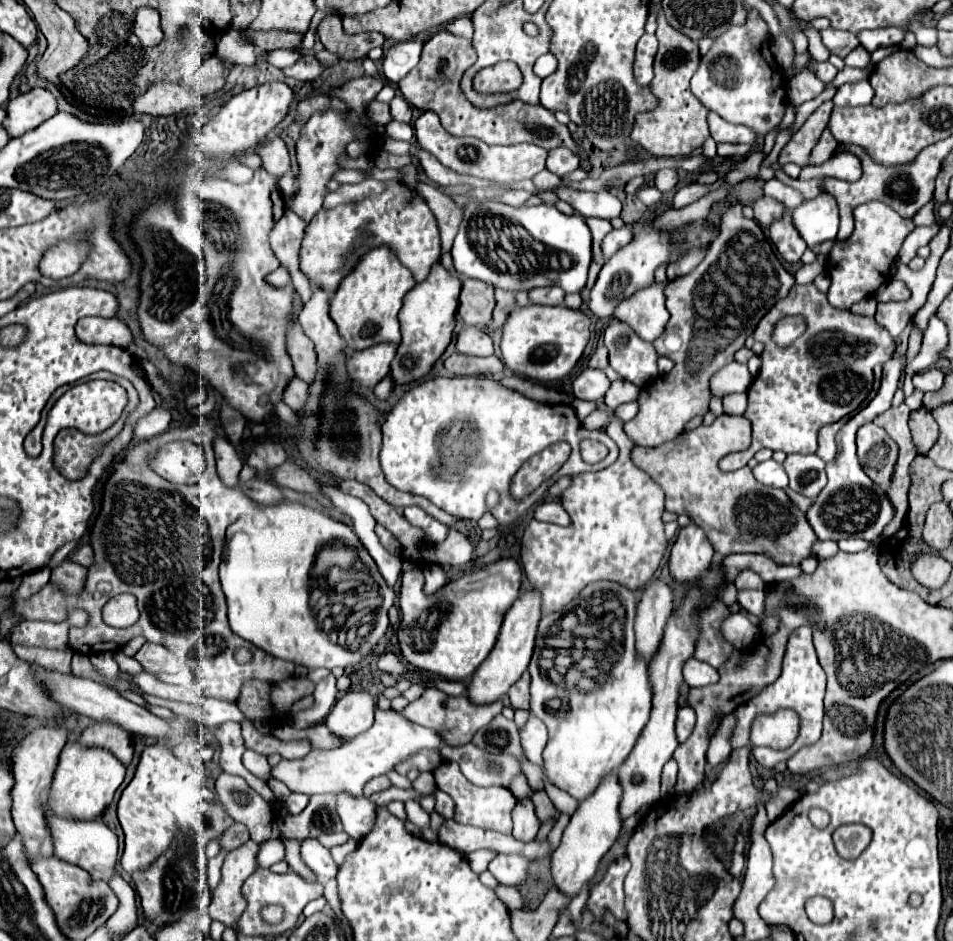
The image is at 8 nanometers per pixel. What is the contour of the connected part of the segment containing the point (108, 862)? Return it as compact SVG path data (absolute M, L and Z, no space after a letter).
M47 793L43 795L43 817L47 821L47 829L51 833L51 841L53 841L53 849L55 849L55 857L79 865L85 871L91 873L91 877L95 879L103 879L109 881L111 873L115 873L115 859L117 859L117 835L99 819L93 821L85 821L85 819L69 819L69 817L61 817L55 815L49 809L47 803Z

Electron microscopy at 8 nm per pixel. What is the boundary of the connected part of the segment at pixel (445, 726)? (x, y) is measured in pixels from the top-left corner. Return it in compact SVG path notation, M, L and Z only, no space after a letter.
M429 687L429 689L425 689L425 693L417 701L409 703L401 711L401 715L405 719L413 721L413 723L423 725L423 727L431 727L431 729L435 727L435 731L445 739L447 745L465 745L465 743L471 741L475 731L485 727L495 715L499 715L503 711L503 707L505 707L503 699L497 699L497 701L493 701L489 705L477 705L465 695L463 697L449 697L443 691L439 691L435 687Z

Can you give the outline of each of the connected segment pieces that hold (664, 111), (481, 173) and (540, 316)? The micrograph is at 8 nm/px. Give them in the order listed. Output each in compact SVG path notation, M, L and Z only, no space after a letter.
M663 13L657 15L655 35L659 39L659 51L655 55L655 63L653 63L655 77L649 89L657 97L657 107L645 113L637 113L631 139L655 157L687 157L695 147L701 147L709 137L709 127L707 127L709 109L701 105L701 101L689 89L689 81L695 75L695 69L699 67L699 59L701 59L699 47L693 39L675 31L665 21Z
M425 111L417 121L415 121L415 137L417 143L435 155L441 165L453 169L455 173L465 173L473 177L483 177L483 179L493 179L493 181L521 181L521 179L533 179L539 171L545 169L545 159L547 159L547 149L533 145L533 143L519 143L519 145L487 145L475 137L455 137L443 129L439 123L439 117L433 111Z
M527 305L517 307L501 331L503 361L513 373L535 381L559 381L571 373L583 355L583 349L589 341L589 317L563 305Z

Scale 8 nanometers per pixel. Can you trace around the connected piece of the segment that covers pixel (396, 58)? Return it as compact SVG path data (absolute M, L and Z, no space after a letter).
M419 39L391 45L383 57L383 75L391 83L397 83L401 77L405 77L417 65L421 47L423 47L423 43Z

